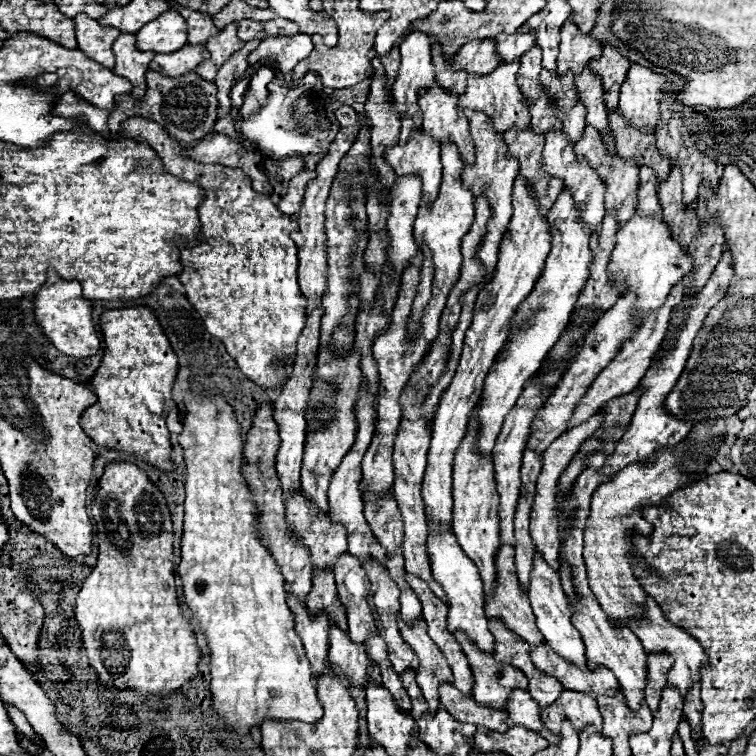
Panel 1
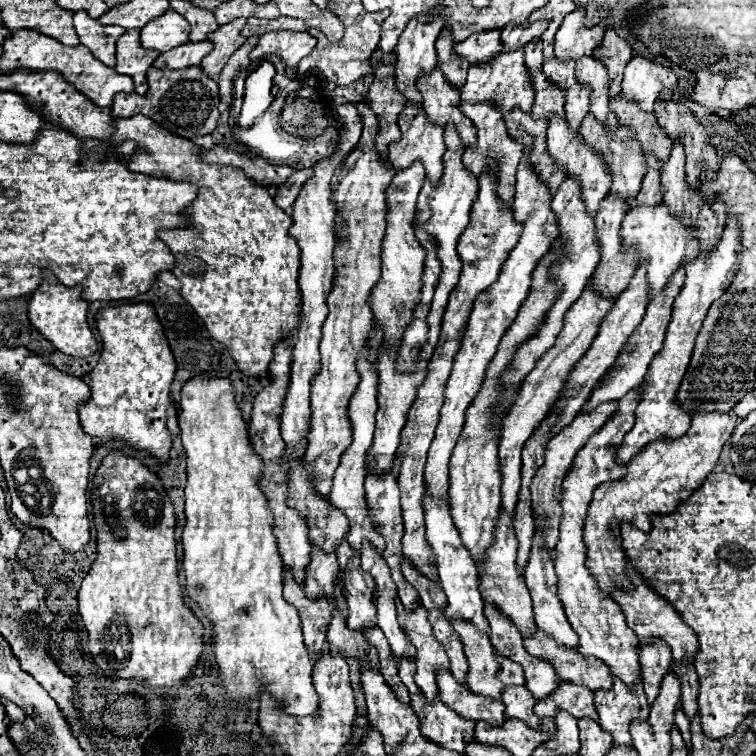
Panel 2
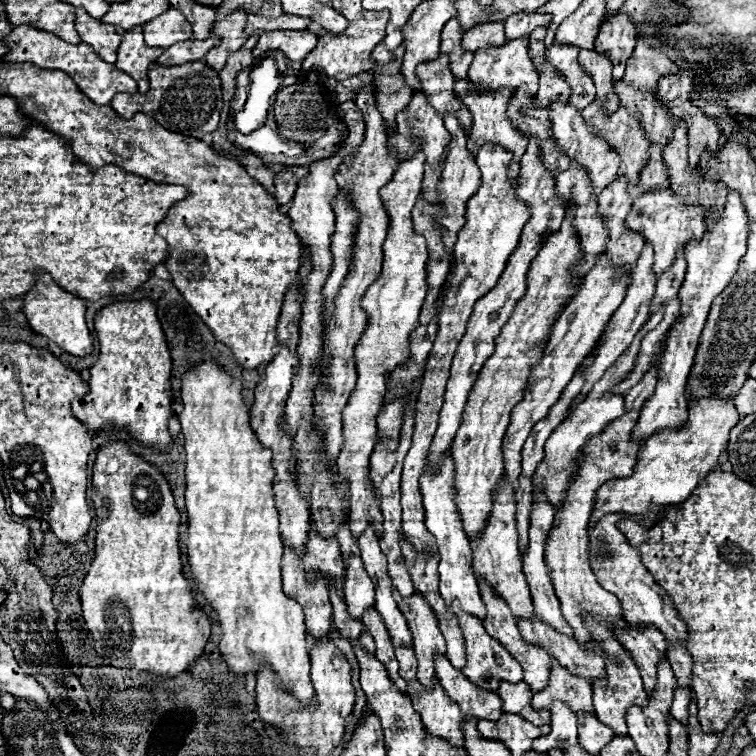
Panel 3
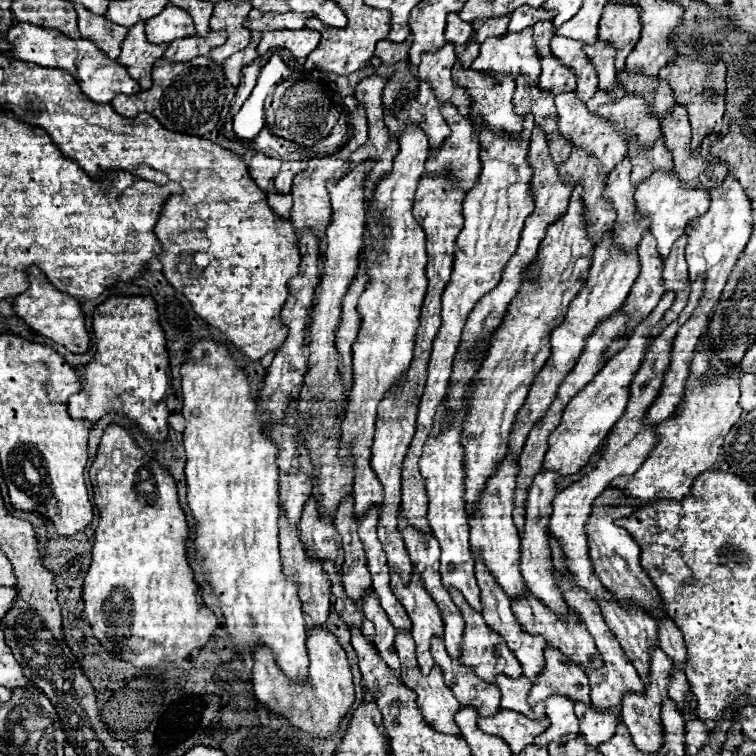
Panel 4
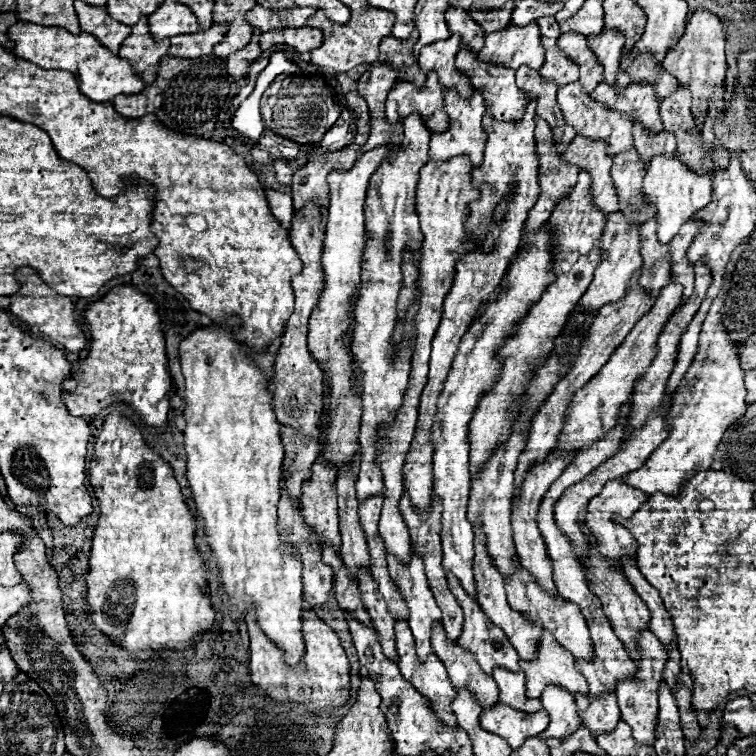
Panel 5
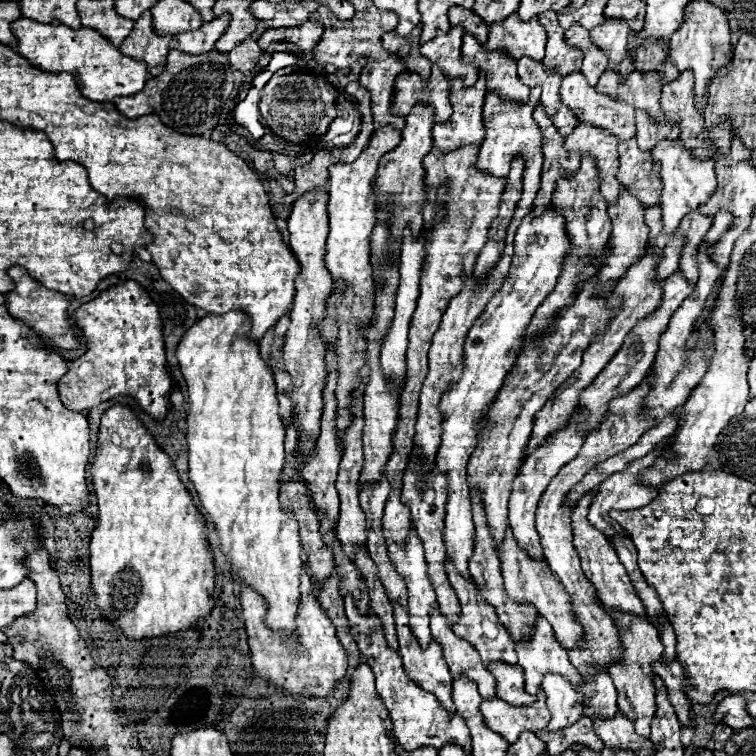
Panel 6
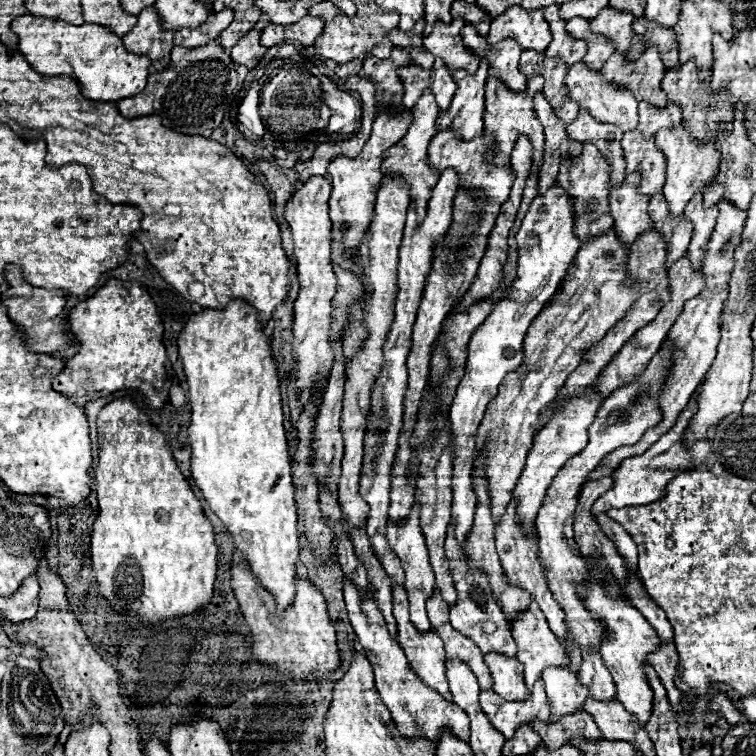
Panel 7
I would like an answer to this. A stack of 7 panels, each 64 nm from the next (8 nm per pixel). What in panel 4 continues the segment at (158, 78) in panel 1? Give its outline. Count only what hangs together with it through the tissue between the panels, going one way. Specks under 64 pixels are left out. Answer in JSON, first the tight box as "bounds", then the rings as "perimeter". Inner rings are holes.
{"bounds":[112,58,226,136],"perimeter":[[[162,58],[152,70],[152,80],[154,84],[150,90],[142,90],[134,96],[116,96],[112,108],[126,118],[148,112],[164,128],[188,136],[204,136],[216,128],[226,92],[222,64],[212,62],[212,58],[194,58],[192,62],[164,62]]]}

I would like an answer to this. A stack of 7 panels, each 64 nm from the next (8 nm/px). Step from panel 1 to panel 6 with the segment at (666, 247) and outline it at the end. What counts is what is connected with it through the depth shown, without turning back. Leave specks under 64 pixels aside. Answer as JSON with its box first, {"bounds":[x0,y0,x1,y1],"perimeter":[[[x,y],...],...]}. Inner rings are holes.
{"bounds":[652,140,716,232],"perimeter":[[[660,140],[656,148],[652,148],[652,156],[660,160],[660,178],[662,178],[662,222],[664,232],[674,232],[680,220],[688,214],[688,210],[694,210],[700,206],[700,202],[708,200],[716,188],[716,174],[714,174],[714,158],[698,160],[692,156],[690,150],[682,144],[682,140],[676,140],[674,144],[670,140]]]}

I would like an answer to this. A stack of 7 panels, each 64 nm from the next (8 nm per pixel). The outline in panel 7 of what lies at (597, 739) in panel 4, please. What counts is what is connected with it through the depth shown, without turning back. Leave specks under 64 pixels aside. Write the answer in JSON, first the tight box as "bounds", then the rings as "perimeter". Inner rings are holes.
{"bounds":[582,648,616,700],"perimeter":[[[584,648],[582,654],[584,654],[584,660],[590,660],[594,664],[594,678],[590,684],[590,696],[596,700],[612,700],[616,696],[614,680],[610,676],[610,672],[606,670],[600,654],[596,652],[596,648]]]}

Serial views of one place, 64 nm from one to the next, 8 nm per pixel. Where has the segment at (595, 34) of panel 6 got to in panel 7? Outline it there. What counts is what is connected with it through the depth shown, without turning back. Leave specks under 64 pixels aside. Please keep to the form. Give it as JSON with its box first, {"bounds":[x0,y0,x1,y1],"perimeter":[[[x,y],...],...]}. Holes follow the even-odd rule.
{"bounds":[592,6,638,52],"perimeter":[[[606,6],[604,10],[600,10],[600,14],[592,20],[592,30],[596,34],[608,36],[610,40],[616,42],[616,48],[626,52],[632,44],[632,40],[638,36],[632,30],[632,22],[634,16],[626,10],[616,10],[612,6]]]}

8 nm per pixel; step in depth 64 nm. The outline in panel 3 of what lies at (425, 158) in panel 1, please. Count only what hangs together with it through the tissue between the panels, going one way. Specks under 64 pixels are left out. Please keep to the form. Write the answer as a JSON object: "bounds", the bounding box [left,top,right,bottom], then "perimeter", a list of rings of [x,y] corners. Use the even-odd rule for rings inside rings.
{"bounds":[388,92,450,166],"perimeter":[[[416,92],[410,104],[398,112],[396,128],[388,136],[388,146],[398,150],[398,158],[412,154],[414,148],[408,144],[416,138],[416,144],[426,152],[426,162],[436,166],[440,154],[450,142],[450,132],[444,128],[440,114],[428,104],[424,92]]]}

